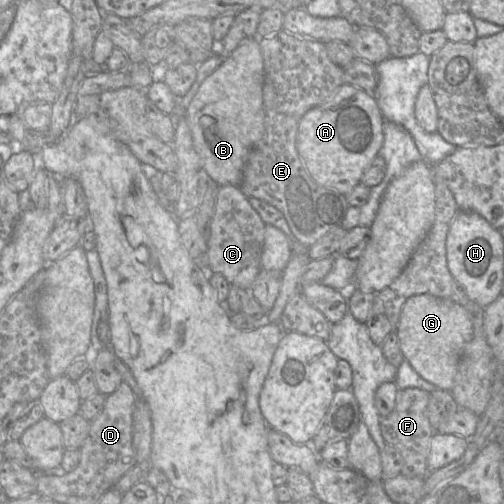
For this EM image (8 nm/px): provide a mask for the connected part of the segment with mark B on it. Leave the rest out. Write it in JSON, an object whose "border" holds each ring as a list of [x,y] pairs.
{"border":[[[245,38],[202,82],[186,109],[194,147],[209,178],[219,186],[239,187],[248,154],[264,135],[263,84],[264,61],[259,38]]]}

